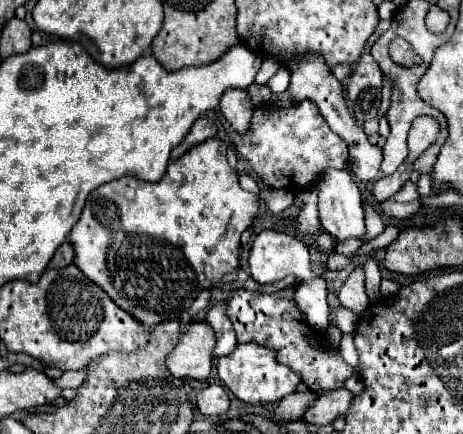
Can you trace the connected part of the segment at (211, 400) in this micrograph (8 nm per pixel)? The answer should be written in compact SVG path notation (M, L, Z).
M210 383L206 389L202 389L198 393L196 407L206 417L218 417L218 415L222 415L222 413L228 411L230 399L228 399L228 393L224 391L222 385Z

